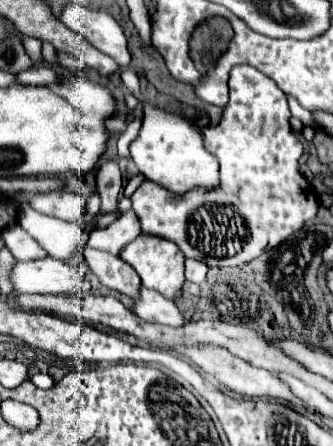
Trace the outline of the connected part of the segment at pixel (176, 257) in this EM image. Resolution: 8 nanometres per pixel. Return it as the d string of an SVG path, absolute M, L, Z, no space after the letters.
M138 236L120 252L120 256L136 270L142 280L142 286L162 292L170 300L180 296L180 290L184 286L184 254L174 242L160 236Z

